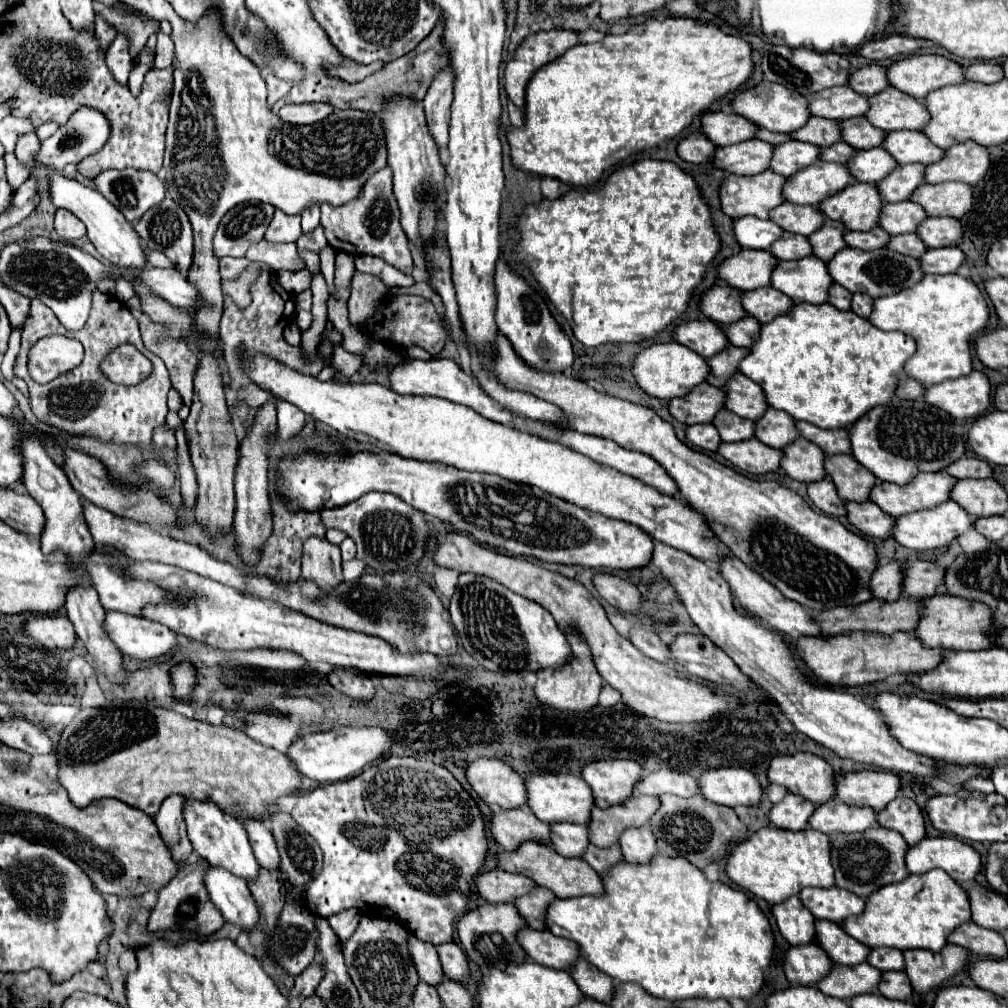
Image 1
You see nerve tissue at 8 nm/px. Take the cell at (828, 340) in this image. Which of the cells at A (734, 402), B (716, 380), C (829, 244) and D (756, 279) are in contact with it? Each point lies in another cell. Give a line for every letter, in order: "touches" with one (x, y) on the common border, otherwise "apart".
A: touches (757, 385)
B: touches (741, 360)
C: apart
D: apart

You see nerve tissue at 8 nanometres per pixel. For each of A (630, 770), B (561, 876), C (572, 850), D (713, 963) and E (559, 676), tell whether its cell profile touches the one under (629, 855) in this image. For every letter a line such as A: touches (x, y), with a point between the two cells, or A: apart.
A: apart
B: apart
C: apart
D: touches (640, 863)
E: apart

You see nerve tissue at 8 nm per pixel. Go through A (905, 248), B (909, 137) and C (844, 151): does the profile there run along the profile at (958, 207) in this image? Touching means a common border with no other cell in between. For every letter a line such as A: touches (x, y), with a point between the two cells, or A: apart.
A: apart
B: apart
C: apart

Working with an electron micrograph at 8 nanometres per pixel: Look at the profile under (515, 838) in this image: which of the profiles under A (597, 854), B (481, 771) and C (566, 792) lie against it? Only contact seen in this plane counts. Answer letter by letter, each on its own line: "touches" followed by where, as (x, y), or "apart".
A: apart
B: touches (509, 808)
C: touches (536, 817)

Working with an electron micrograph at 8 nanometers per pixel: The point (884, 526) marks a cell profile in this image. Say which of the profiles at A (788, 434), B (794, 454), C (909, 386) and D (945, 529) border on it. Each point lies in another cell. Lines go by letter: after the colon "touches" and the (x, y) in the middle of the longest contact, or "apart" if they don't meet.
A: apart
B: apart
C: apart
D: touches (891, 526)

